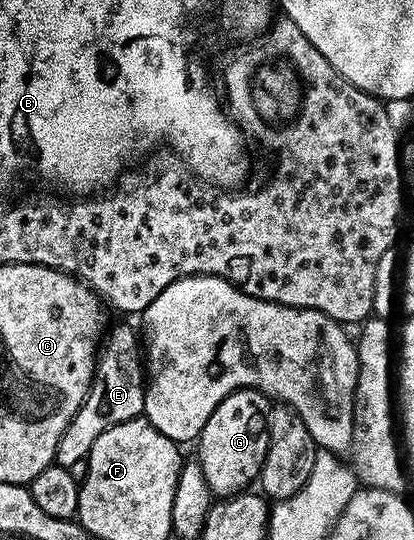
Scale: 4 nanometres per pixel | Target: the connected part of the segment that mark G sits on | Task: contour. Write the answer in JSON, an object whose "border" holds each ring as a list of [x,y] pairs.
{"border":[[[242,389],[232,391],[228,397],[220,403],[211,413],[207,425],[203,425],[200,435],[195,440],[197,455],[195,462],[203,469],[203,477],[210,492],[217,497],[228,497],[246,490],[249,482],[256,480],[261,473],[261,466],[267,453],[267,441],[269,440],[269,409],[270,400],[262,391]]]}

